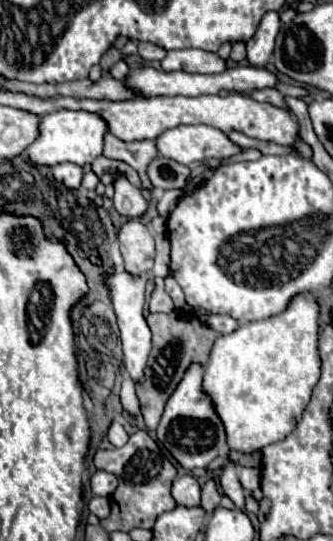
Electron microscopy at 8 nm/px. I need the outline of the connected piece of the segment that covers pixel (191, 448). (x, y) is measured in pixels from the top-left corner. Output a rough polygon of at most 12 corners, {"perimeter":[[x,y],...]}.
{"perimeter":[[191,364],[165,404],[159,442],[185,470],[207,468],[225,428]]}

